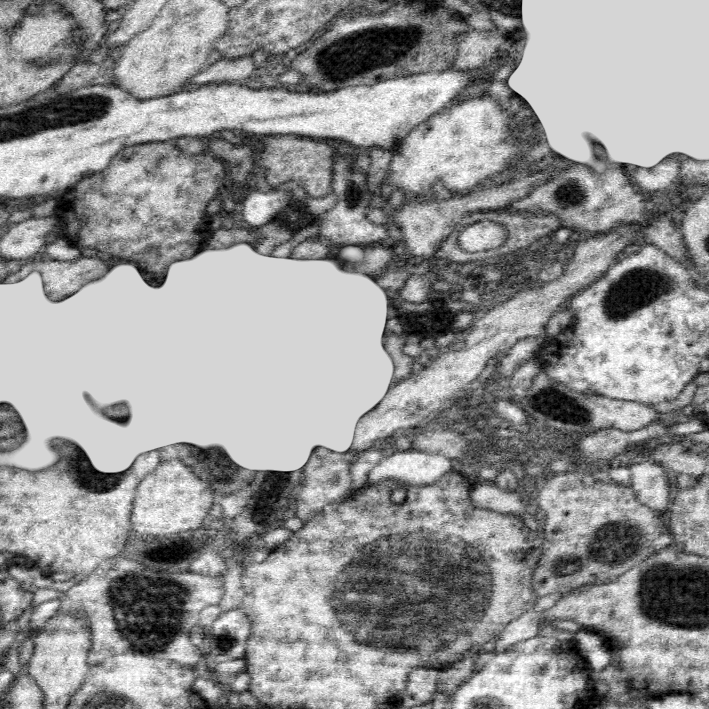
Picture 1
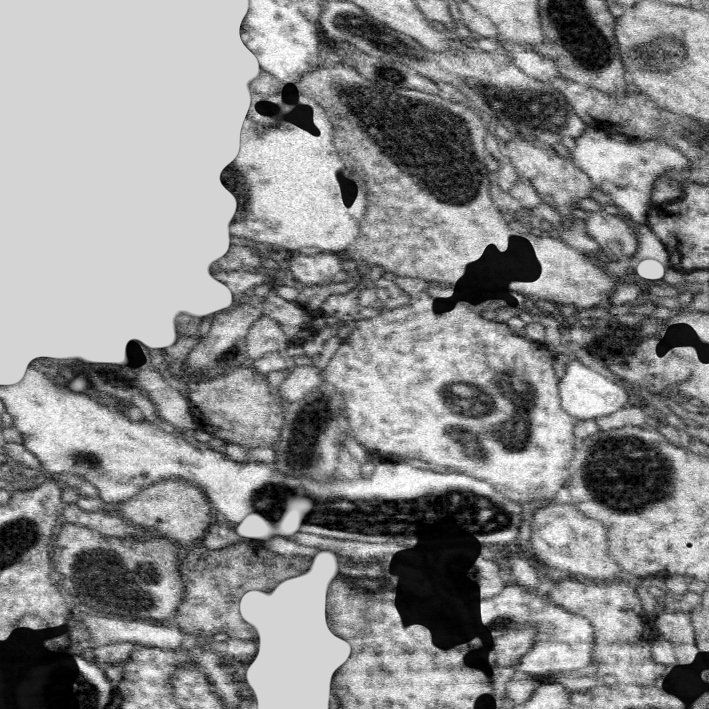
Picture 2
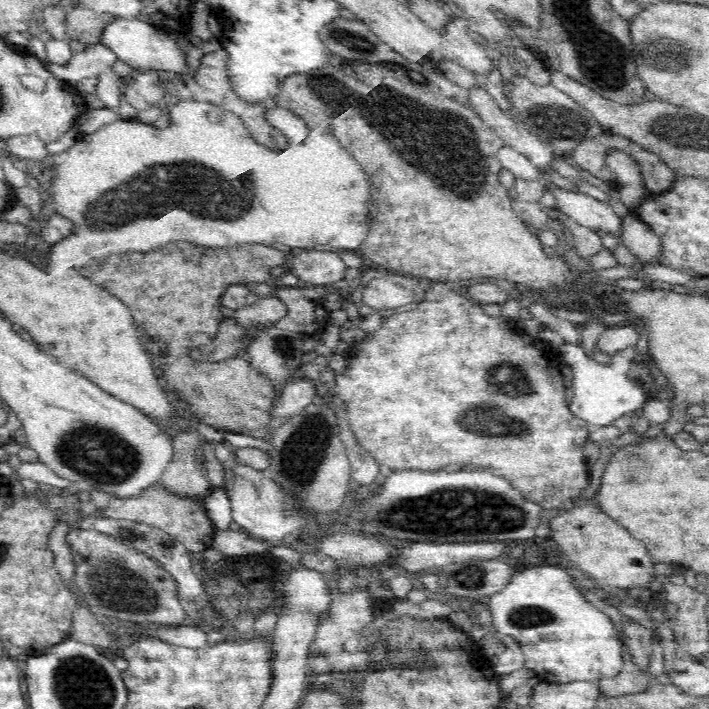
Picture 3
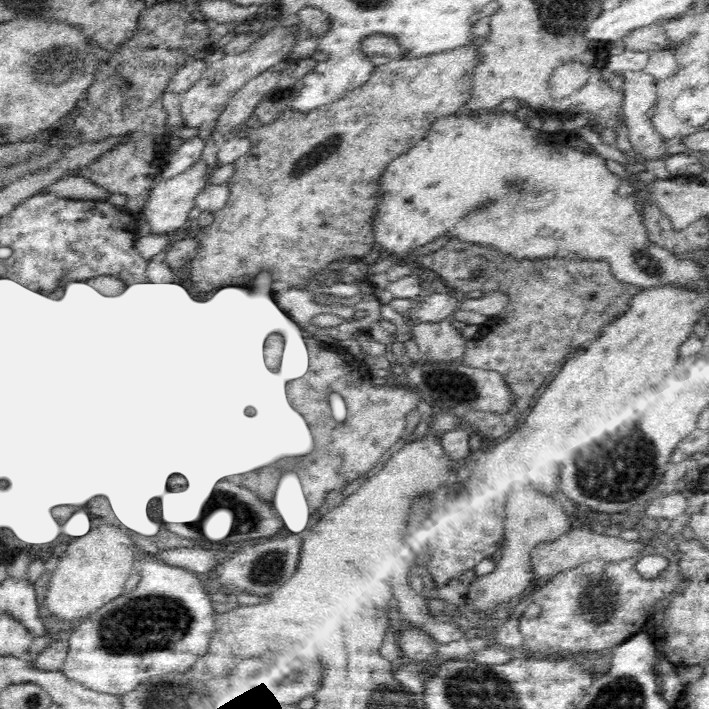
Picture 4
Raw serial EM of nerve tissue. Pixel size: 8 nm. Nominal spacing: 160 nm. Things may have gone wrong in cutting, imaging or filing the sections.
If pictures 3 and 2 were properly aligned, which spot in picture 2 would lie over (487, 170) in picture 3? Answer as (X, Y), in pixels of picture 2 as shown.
(478, 176)

